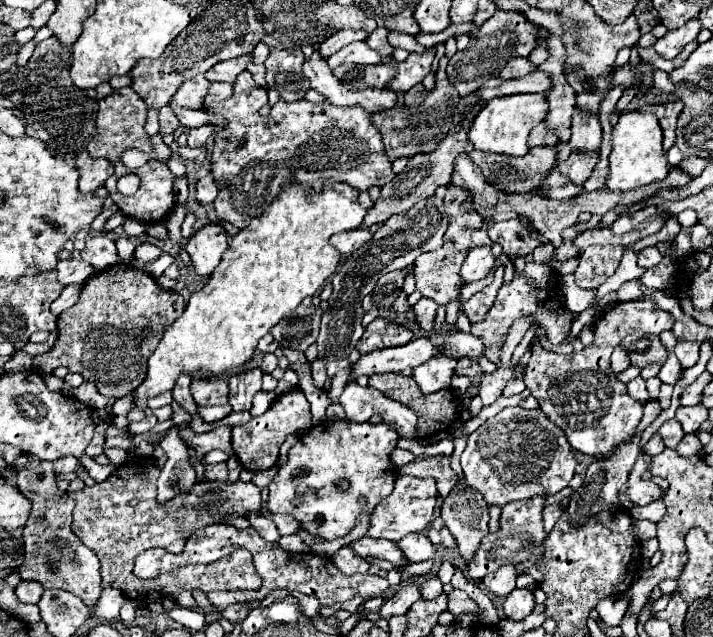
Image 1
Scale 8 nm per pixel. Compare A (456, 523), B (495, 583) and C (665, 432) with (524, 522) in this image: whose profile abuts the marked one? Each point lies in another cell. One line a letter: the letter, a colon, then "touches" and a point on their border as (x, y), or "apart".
A: touches (478, 549)
B: touches (496, 570)
C: apart

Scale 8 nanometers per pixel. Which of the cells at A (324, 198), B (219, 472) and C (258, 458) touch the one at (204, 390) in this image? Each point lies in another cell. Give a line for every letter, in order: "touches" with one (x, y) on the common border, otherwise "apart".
A: touches (207, 379)
B: apart
C: apart

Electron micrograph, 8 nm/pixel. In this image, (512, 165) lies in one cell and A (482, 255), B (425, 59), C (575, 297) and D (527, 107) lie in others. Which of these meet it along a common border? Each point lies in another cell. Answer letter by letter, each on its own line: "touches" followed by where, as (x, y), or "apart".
A: apart
B: apart
C: apart
D: touches (502, 153)

